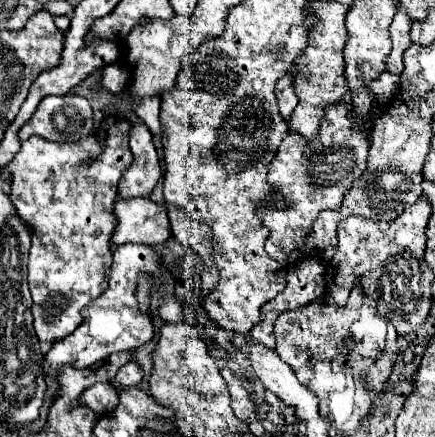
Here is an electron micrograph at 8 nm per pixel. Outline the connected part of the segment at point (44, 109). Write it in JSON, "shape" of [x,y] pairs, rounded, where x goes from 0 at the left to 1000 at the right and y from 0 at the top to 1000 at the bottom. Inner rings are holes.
{"shape":[[[149,215],[149,220],[108,220],[80,252],[80,261],[67,270],[67,279],[53,284],[44,297],[44,320],[57,325],[67,311],[85,307],[117,325],[182,325],[186,316],[200,316],[218,293],[214,279],[214,252],[200,233],[200,224],[177,215]]]}

